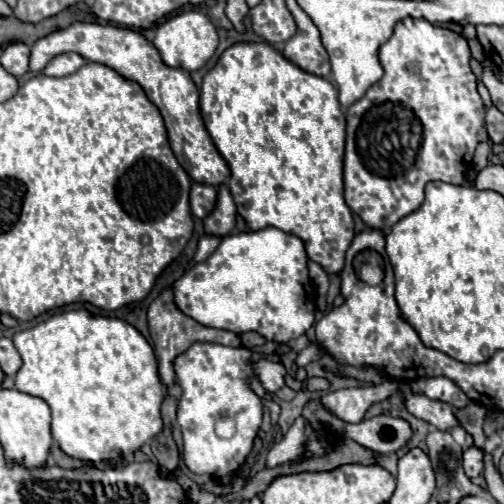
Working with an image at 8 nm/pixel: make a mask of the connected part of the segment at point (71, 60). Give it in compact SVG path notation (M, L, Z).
M62 53L46 65L44 73L50 75L50 77L64 77L64 75L70 75L70 73L78 71L84 63L86 63L86 59L78 53Z

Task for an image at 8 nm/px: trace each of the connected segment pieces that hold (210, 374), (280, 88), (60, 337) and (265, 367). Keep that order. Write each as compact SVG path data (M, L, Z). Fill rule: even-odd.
M194 343L174 359L176 383L182 387L182 397L178 401L178 425L184 435L184 463L192 473L208 473L212 477L218 477L222 483L228 483L238 471L238 467L244 463L248 453L252 451L256 433L262 423L262 401L250 387L250 377L254 373L248 361L250 357L252 351L246 347L228 347L220 343ZM224 415L232 415L236 423L236 433L232 439L220 439L214 433L214 423Z
M242 41L228 47L218 57L218 63L204 75L200 115L232 171L228 187L248 229L278 227L292 233L304 241L312 261L320 263L326 273L338 273L354 237L352 211L344 201L342 187L346 117L338 101L338 89L328 79L300 69L268 43Z
M74 309L18 331L12 341L22 357L22 367L14 375L16 389L44 397L52 411L52 437L66 455L96 465L134 453L162 431L160 403L164 399L164 387L158 377L158 363L150 343L130 323L116 317L90 315L86 309Z
M261 359L256 363L260 373L260 384L268 391L278 391L285 385L286 370L282 363L272 363L268 359Z

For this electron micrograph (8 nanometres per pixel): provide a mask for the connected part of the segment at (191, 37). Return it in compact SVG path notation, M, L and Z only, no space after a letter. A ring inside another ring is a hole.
M190 6L181 9L158 24L156 37L152 43L156 45L162 61L168 67L182 67L186 71L196 71L214 55L214 51L218 47L218 33L208 15L200 13L198 8Z

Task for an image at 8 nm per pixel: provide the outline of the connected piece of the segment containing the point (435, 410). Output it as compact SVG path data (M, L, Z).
M406 383L400 385L400 391L406 397L406 409L414 417L434 425L440 431L450 431L452 427L460 425L456 415L454 415L454 409L448 403L432 401L432 399L424 397L424 395L412 395L412 391L410 391L410 387Z

